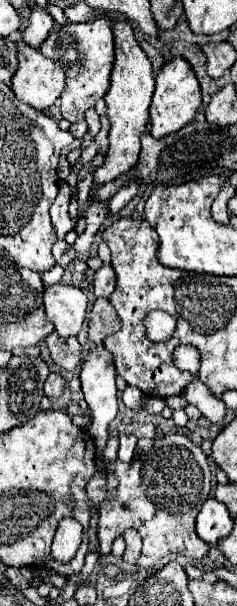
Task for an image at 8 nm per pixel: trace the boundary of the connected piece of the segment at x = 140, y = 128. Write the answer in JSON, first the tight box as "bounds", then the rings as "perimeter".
{"bounds":[94,20,154,182],"perimeter":[[[112,20],[112,32],[114,32],[114,68],[110,74],[110,88],[104,96],[106,100],[106,116],[110,120],[110,132],[108,132],[108,152],[104,164],[94,172],[94,182],[108,182],[122,174],[126,174],[130,168],[138,164],[140,154],[140,134],[144,132],[144,126],[148,122],[148,108],[150,98],[154,94],[154,74],[152,64],[144,50],[138,46],[134,38],[134,30],[130,22],[126,20]]]}

